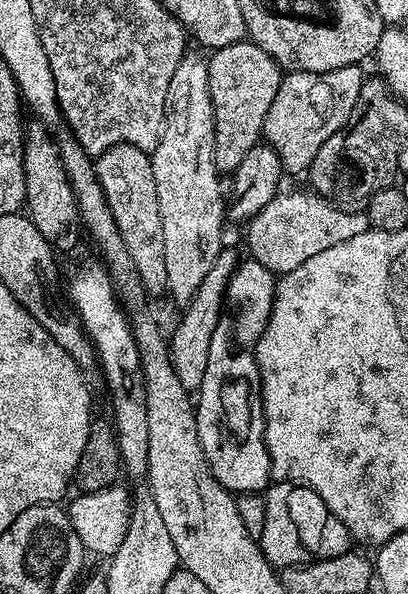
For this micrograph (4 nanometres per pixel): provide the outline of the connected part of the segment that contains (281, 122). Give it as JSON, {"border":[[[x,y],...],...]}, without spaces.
{"border":[[[347,65],[334,71],[285,72],[281,76],[278,95],[266,111],[262,137],[278,155],[285,174],[307,174],[322,143],[347,125],[366,80],[362,70],[360,65]]]}

